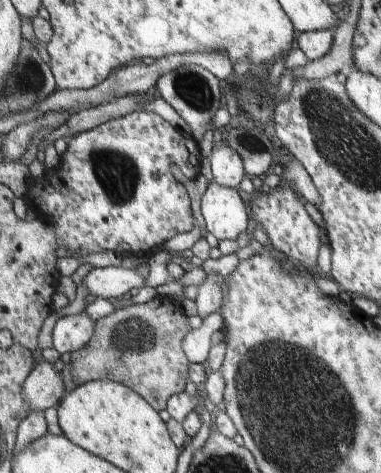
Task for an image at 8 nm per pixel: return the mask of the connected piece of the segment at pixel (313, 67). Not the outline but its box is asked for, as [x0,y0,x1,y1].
[292,19,355,80]

